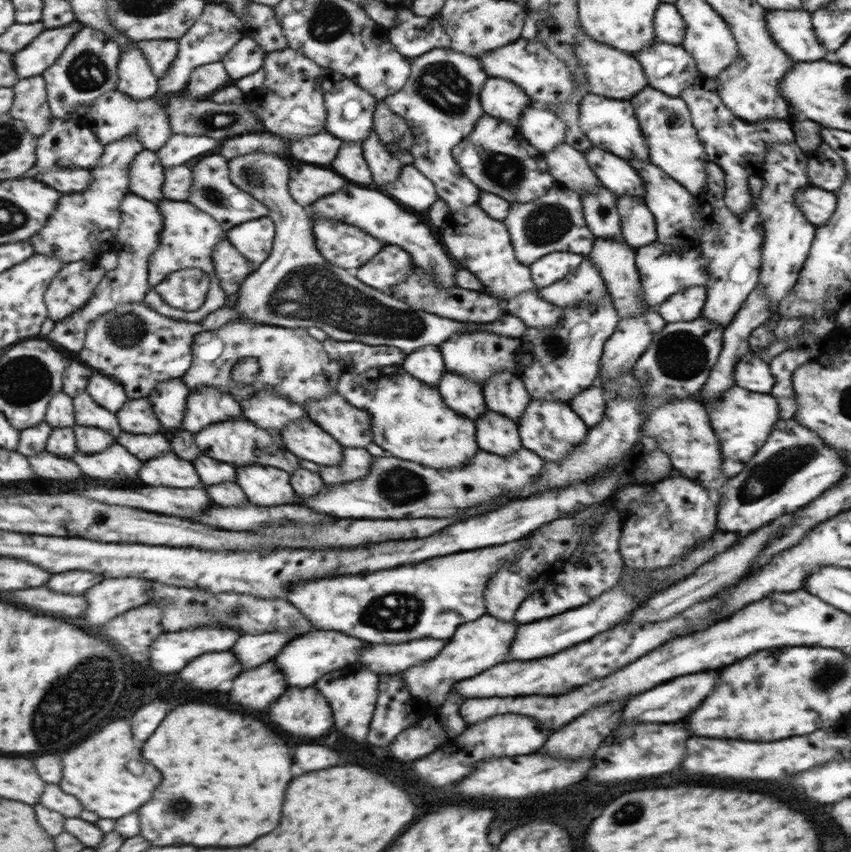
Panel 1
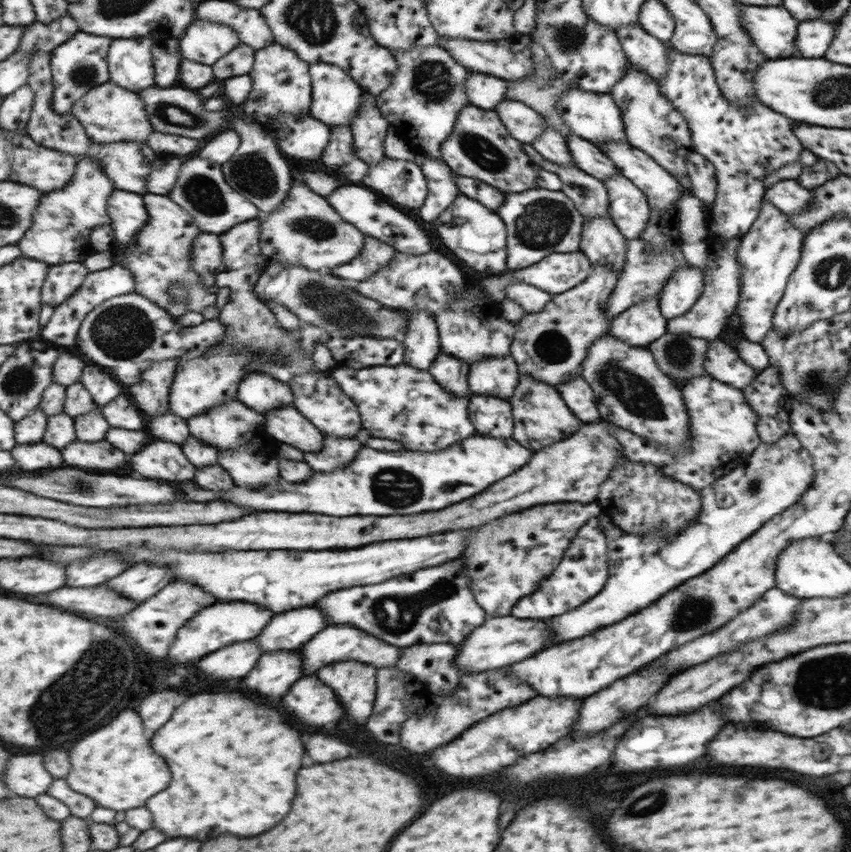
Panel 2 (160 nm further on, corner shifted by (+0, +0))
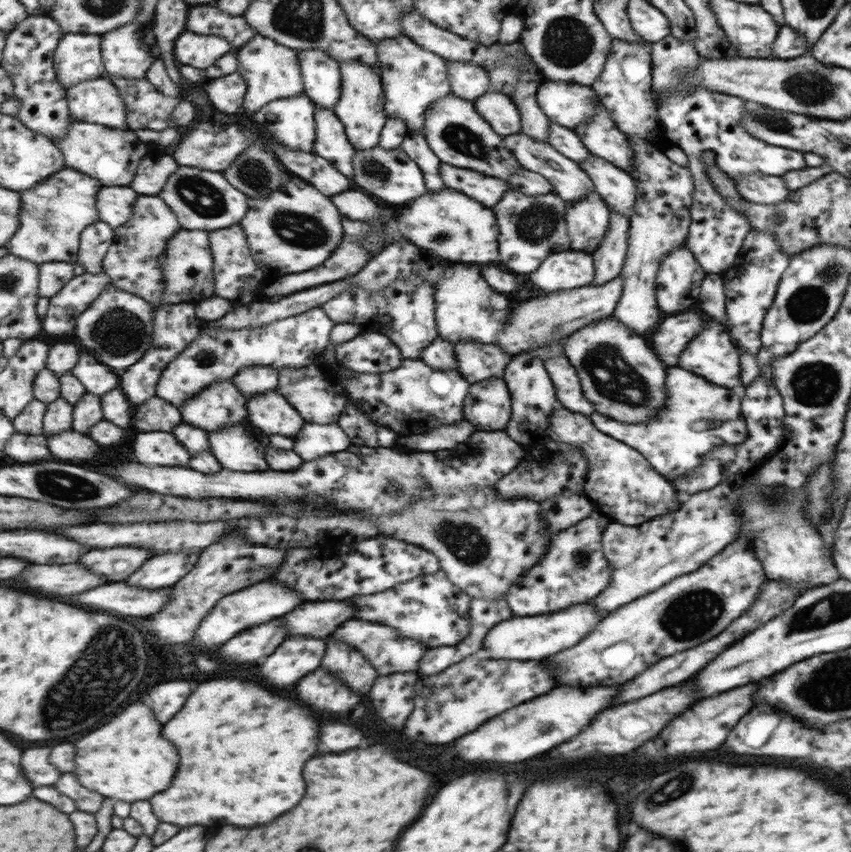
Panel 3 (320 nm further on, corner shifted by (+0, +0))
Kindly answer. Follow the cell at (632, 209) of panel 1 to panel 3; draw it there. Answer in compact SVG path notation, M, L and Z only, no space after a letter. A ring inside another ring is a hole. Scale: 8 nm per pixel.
M593 154L578 162L578 167L589 177L594 191L604 199L610 212L617 212L623 218L633 216L636 197L636 183L633 177Z

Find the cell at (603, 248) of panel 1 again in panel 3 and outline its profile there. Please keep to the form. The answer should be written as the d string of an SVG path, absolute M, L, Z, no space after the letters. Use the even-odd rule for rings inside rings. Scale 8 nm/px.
M594 190L575 202L566 202L570 248L592 253L607 233L611 212Z

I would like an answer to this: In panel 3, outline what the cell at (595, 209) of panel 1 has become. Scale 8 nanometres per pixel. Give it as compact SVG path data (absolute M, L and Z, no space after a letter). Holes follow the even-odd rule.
M519 133L504 137L504 146L508 148L519 161L521 168L540 174L547 182L551 183L552 192L559 195L565 202L575 202L584 197L590 190L594 190L593 183L589 177L578 167L576 162L569 160L559 151L555 151L548 143L537 142L528 135Z

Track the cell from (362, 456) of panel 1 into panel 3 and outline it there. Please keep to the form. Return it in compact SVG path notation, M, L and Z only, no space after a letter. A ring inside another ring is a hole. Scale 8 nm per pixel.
M307 422L300 436L301 438L295 438L295 450L301 458L309 461L343 452L353 445L340 423Z

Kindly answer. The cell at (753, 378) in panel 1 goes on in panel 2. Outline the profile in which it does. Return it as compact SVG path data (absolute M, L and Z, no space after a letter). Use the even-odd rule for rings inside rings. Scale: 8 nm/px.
M721 337L709 341L709 348L704 362L707 376L742 390L758 375Z

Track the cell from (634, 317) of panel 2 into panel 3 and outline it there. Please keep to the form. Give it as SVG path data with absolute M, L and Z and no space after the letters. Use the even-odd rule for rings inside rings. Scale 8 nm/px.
M628 140L635 156L635 173L630 176L636 183L635 204L633 204L633 216L628 218L628 240L627 252L624 258L624 264L621 272L618 274L624 279L623 292L620 294L619 301L616 302L616 308L612 314L621 324L624 324L636 335L646 338L647 334L653 332L656 326L660 324L661 314L656 302L656 272L659 268L659 261L676 246L683 244L684 238L690 224L689 208L691 206L691 193L696 186L693 184L690 172L685 166L679 166L669 160L661 152L654 152L653 147L647 142L637 142L637 140Z

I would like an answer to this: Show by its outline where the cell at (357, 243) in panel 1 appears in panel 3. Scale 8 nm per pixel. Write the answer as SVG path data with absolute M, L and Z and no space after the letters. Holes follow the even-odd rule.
M293 176L287 179L283 189L269 193L267 196L248 196L248 200L251 204L249 213L240 224L243 224L245 234L248 235L253 258L262 268L268 270L269 278L316 269L331 258L344 240L344 216L338 210L332 197L323 194L316 186L303 178Z

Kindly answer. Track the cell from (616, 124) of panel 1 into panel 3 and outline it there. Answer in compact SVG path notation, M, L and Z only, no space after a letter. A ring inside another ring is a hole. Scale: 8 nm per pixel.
M542 78L536 90L536 102L549 122L573 131L574 126L584 125L589 117L595 117L598 107L603 106L589 86Z

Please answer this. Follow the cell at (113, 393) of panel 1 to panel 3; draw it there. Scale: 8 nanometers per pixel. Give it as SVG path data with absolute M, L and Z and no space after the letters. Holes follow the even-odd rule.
M89 351L81 352L72 373L87 387L89 393L100 397L120 386L120 376Z

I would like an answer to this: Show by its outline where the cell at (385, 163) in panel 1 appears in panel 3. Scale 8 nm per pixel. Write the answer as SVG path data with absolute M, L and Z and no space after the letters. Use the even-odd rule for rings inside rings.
M341 61L343 94L334 112L345 125L350 142L356 150L373 150L380 145L381 134L388 121L385 111L385 89L380 69L361 61Z

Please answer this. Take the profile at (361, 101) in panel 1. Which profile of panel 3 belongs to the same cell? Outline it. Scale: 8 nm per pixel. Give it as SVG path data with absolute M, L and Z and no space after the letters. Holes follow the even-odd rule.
M321 49L298 52L298 59L306 96L313 100L316 108L335 110L343 94L340 62Z

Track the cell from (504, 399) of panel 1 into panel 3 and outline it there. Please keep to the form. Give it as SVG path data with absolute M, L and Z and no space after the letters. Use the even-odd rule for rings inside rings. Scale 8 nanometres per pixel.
M457 341L453 344L455 369L470 385L489 377L502 378L511 356L493 343Z

